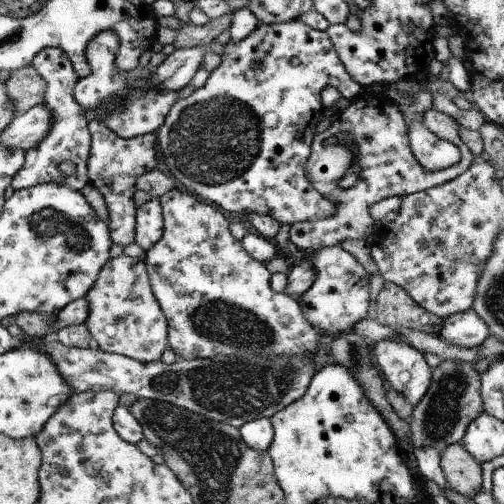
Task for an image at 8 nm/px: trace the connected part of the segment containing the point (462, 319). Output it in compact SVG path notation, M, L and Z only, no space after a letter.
M471 308L443 319L438 336L448 344L472 349L481 345L490 334L486 322Z

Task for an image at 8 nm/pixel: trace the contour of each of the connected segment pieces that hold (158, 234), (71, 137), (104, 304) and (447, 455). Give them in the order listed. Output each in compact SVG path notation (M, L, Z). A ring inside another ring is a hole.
M153 197L152 200L137 208L135 218L135 242L140 248L143 248L144 254L162 238L163 230L163 210L159 197Z
M58 47L42 49L31 62L32 66L46 81L47 91L44 104L53 112L53 127L48 136L35 148L26 151L25 165L14 175L11 185L15 191L30 188L39 184L56 181L67 184L74 190L81 191L91 182L87 171L87 160L91 149L91 134L83 108L75 101L73 92L79 76L69 61L68 55ZM72 160L76 164L76 175L64 178L58 172L58 164Z
M124 254L111 258L100 269L85 299L89 304L85 325L97 348L143 363L160 360L169 344L168 321L151 289L143 258Z
M461 442L452 443L442 451L440 466L451 489L468 498L478 494L483 481L481 464Z

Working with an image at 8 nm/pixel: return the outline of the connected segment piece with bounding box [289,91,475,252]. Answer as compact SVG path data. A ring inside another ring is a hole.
M374 92L356 95L349 100L350 106L343 112L335 110L330 127L322 133L316 133L311 144L311 153L305 164L306 178L327 201L335 206L335 213L326 218L313 221L295 222L289 231L289 241L304 252L315 251L322 247L340 245L349 239L365 241L374 232L374 220L368 208L389 196L405 197L432 187L442 186L466 172L475 156L458 135L462 128L456 119L435 110L426 110L422 114L422 126L441 139L450 141L461 152L461 160L441 171L424 170L411 151L408 138L409 126L401 108L391 99ZM343 133L349 135L349 141L326 143L329 139ZM351 166L359 166L359 178L353 187L340 189L343 175Z

